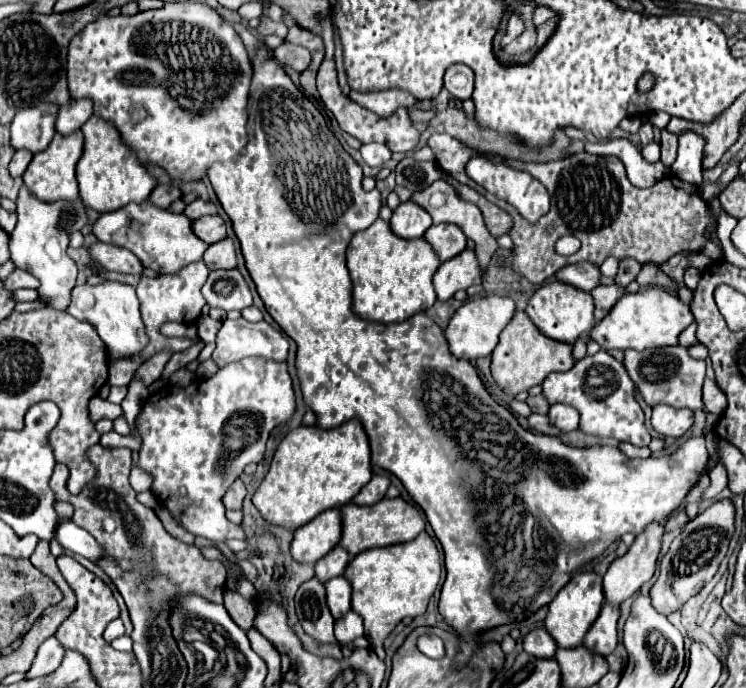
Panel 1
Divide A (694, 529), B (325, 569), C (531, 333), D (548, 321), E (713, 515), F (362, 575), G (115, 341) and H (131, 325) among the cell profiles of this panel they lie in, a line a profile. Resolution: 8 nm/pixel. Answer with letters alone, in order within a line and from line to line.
A E
B
C
D
F
G H

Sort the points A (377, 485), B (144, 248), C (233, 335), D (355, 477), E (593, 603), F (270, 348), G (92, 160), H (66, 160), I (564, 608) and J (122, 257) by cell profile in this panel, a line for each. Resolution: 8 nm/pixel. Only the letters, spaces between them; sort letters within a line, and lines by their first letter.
A
B
C F
D
E I
G
H
J

